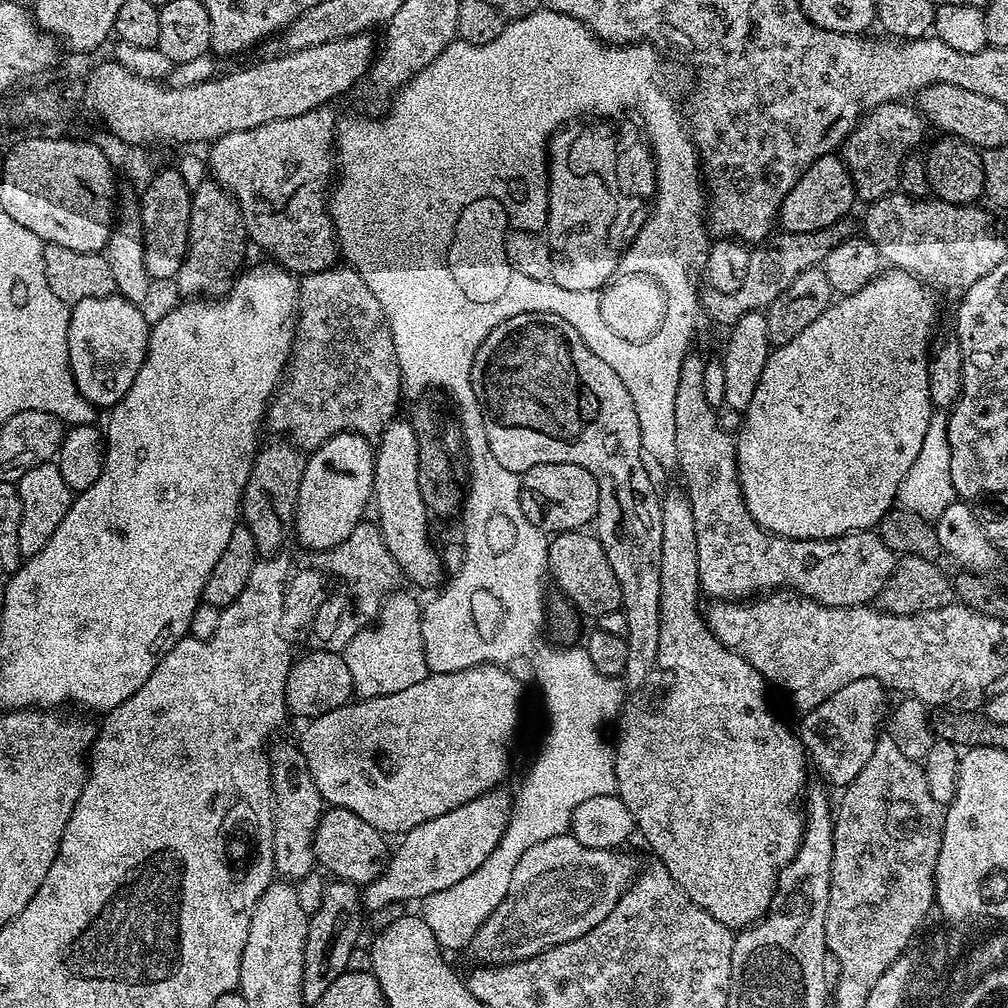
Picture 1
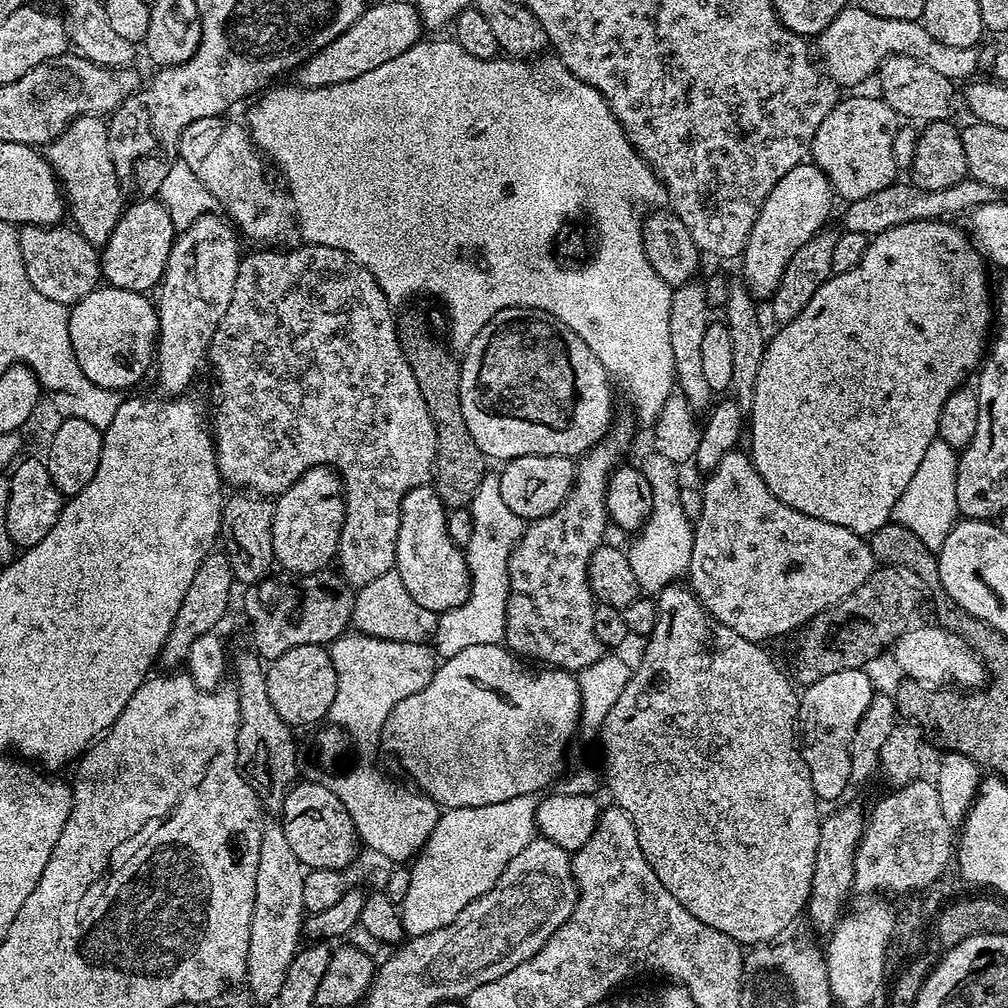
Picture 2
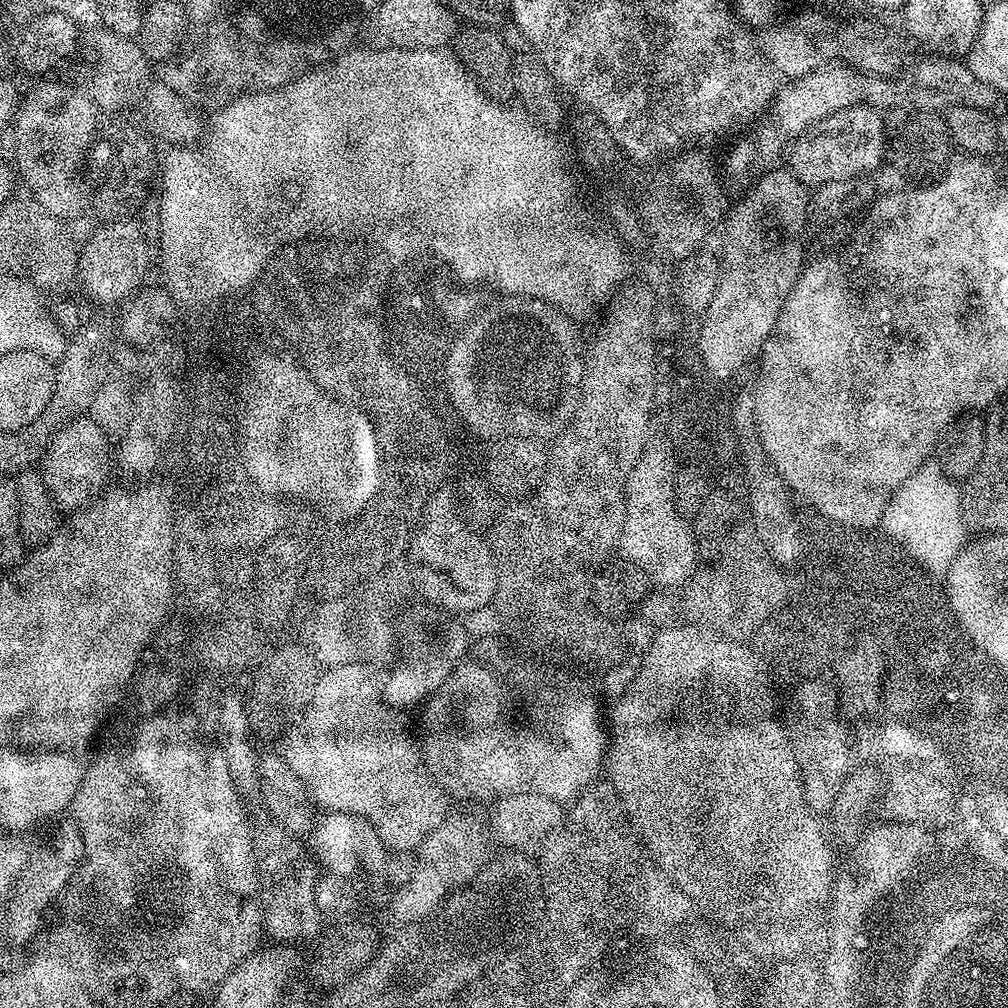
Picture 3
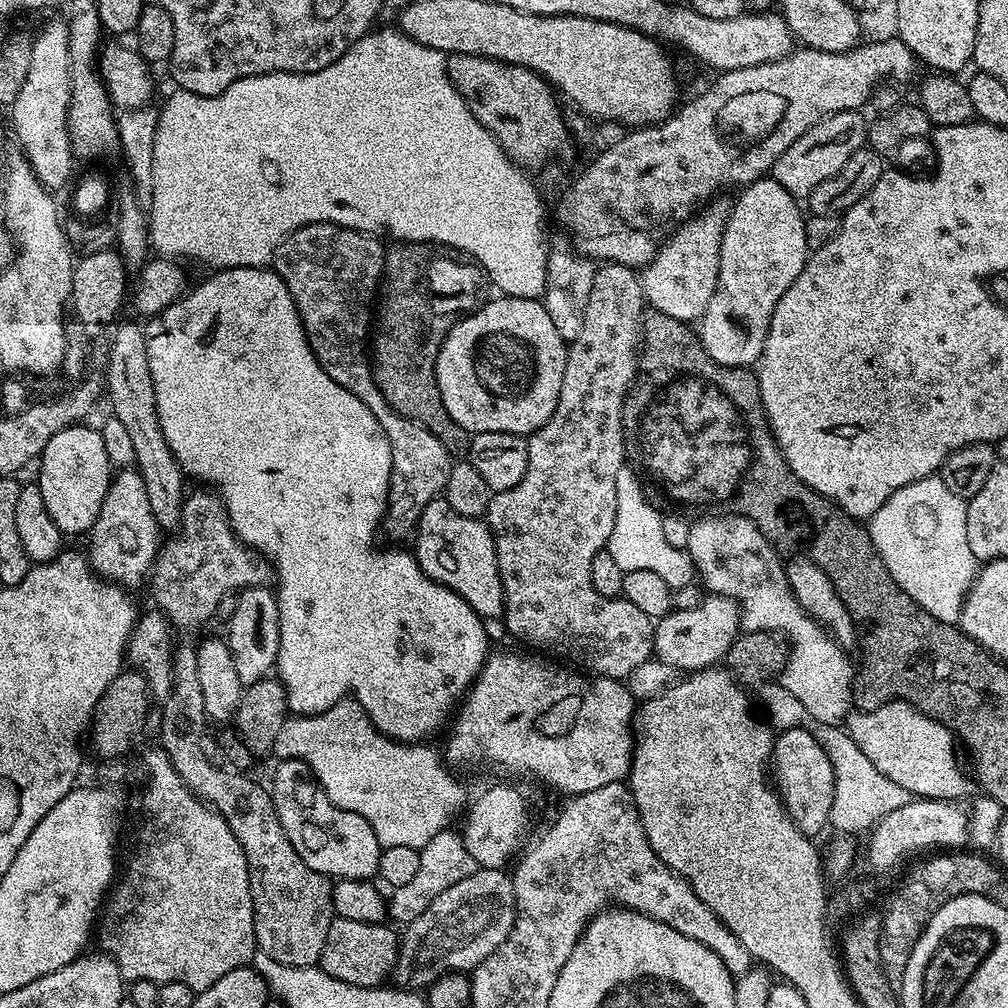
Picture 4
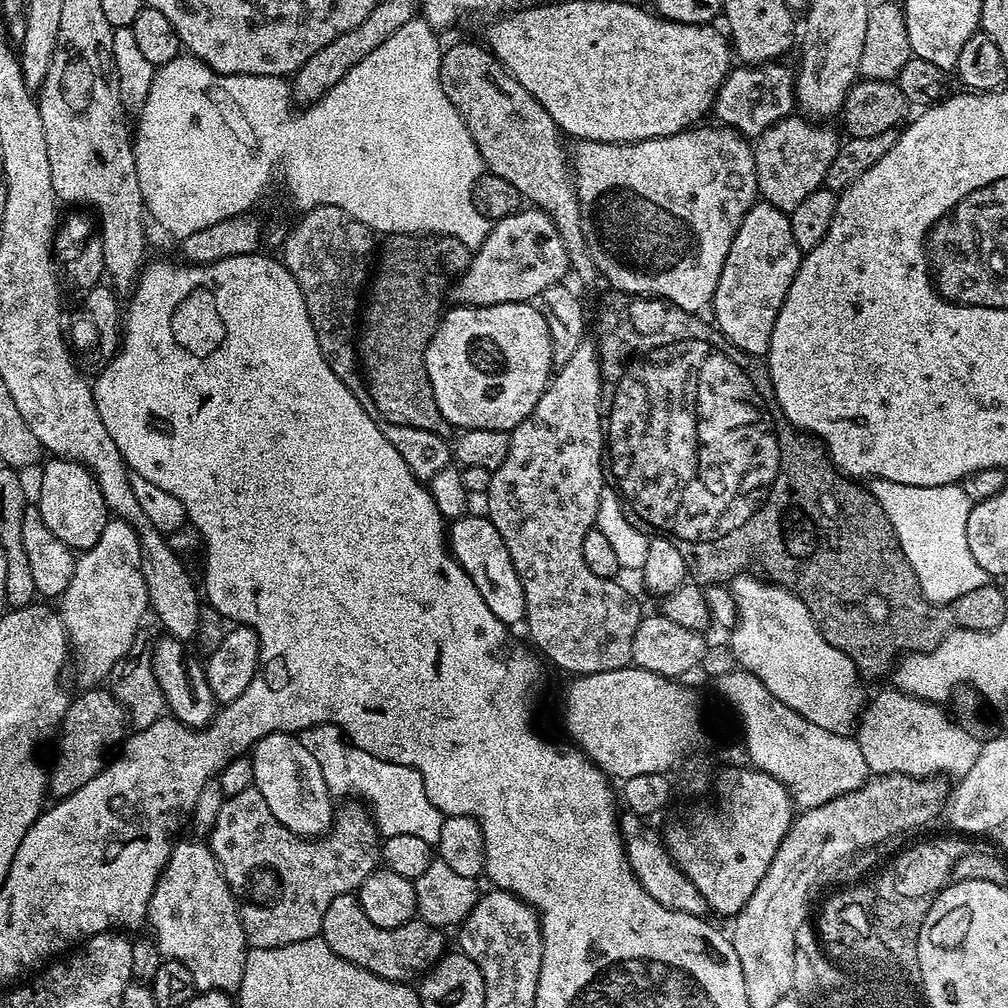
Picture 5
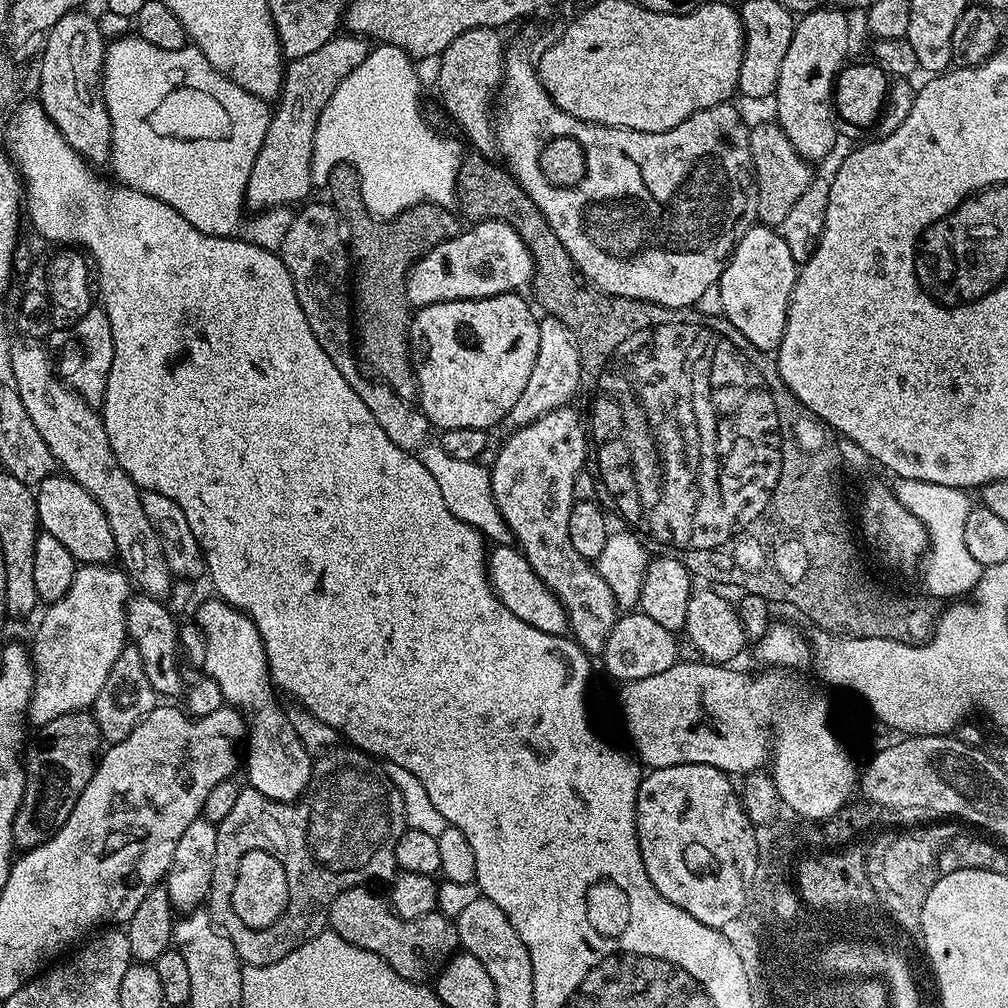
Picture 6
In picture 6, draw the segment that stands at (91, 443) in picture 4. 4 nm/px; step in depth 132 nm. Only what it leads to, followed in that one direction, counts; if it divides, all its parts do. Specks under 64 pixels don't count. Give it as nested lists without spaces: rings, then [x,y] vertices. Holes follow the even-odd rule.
[[[53,474],[42,483],[35,485],[36,513],[40,519],[40,528],[54,534],[70,554],[81,564],[108,564],[116,556],[114,534],[110,534],[110,522],[102,514],[102,506],[78,486],[67,474]]]

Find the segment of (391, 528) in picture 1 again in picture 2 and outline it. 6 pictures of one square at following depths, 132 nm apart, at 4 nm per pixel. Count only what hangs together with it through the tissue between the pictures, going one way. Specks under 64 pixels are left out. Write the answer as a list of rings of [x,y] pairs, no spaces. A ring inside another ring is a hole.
[[[431,483],[410,490],[402,498],[395,570],[402,576],[403,585],[415,602],[437,613],[462,606],[472,593],[467,555],[450,538],[447,521],[448,512]]]

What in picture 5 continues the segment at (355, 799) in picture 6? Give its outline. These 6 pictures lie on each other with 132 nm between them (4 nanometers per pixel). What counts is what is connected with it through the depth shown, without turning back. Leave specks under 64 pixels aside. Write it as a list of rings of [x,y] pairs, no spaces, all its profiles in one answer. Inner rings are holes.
[[[256,787],[242,790],[242,794],[227,797],[224,805],[218,810],[218,816],[212,827],[206,843],[211,848],[226,882],[233,890],[249,883],[250,877],[257,870],[263,869],[271,860],[276,860],[275,875],[282,878],[282,892],[284,897],[277,902],[276,908],[270,906],[252,906],[256,908],[240,908],[240,921],[244,937],[253,948],[281,948],[290,946],[294,942],[309,940],[320,936],[322,918],[326,918],[326,910],[330,902],[339,896],[347,896],[359,889],[361,882],[369,874],[376,871],[380,860],[380,844],[375,823],[367,815],[364,816],[356,808],[344,808],[335,813],[332,827],[319,838],[305,838],[296,836],[274,814],[270,814],[270,806],[266,806],[266,798],[260,796]]]

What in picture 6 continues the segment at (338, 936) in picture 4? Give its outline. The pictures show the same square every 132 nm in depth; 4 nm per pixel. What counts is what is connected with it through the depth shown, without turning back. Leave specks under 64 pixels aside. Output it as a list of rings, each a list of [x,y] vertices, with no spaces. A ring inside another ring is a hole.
[[[371,887],[347,888],[334,898],[328,911],[328,928],[346,942],[362,950],[378,954],[402,978],[424,982],[435,977],[460,948],[458,930],[453,917],[443,916],[439,910],[422,914],[422,918],[402,918],[387,899],[375,896]]]

